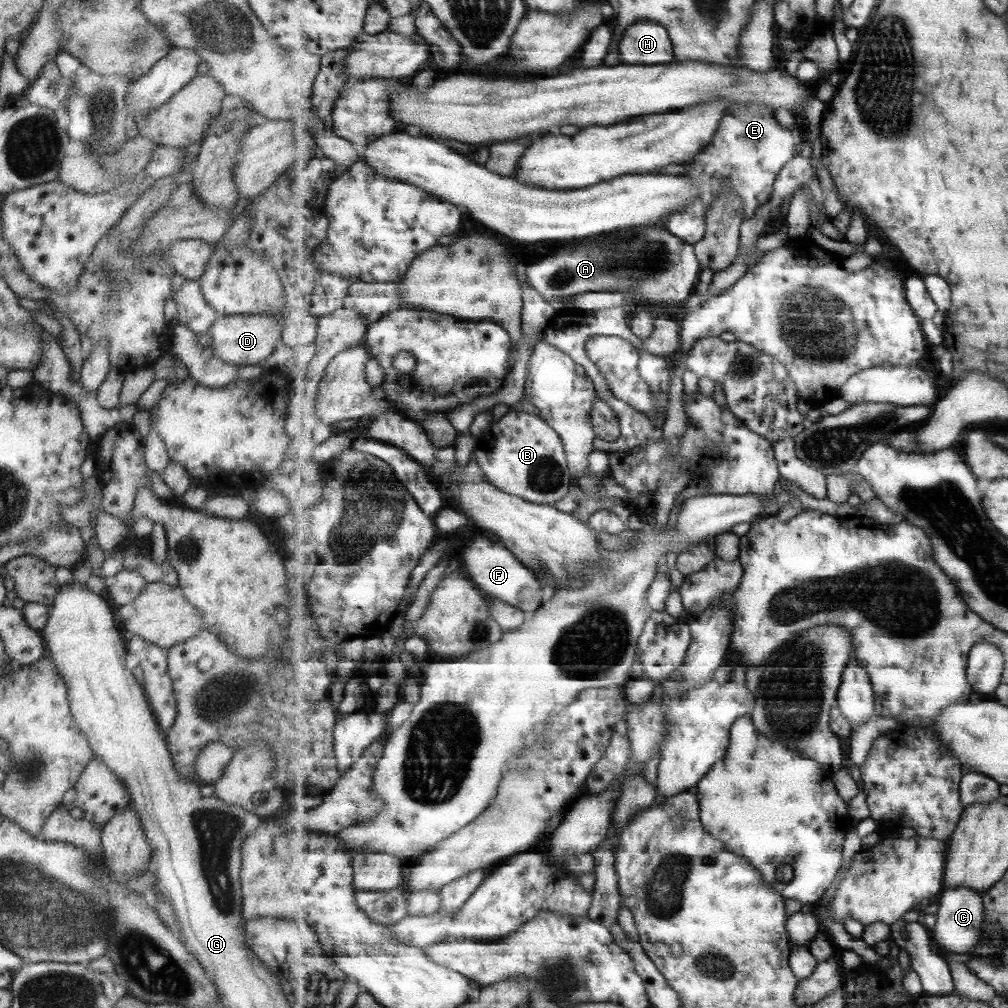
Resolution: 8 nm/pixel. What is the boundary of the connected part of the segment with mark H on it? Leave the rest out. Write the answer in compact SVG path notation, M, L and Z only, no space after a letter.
M655 21L632 24L617 51L624 65L666 65L676 60L670 32Z

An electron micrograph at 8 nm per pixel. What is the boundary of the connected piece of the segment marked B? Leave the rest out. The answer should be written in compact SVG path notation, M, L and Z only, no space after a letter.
M509 410L509 412L496 421L492 421L490 425L482 431L477 437L475 449L472 458L480 464L480 467L486 474L486 479L498 486L502 491L509 494L519 495L521 498L534 503L547 503L555 505L569 492L569 488L573 485L570 467L566 457L565 443L561 440L557 431L540 416L533 416L527 412L517 412L517 410Z

